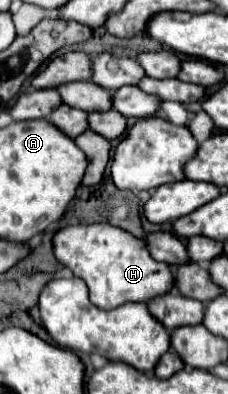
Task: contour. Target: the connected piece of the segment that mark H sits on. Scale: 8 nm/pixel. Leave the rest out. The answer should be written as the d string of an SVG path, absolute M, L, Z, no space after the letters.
M109 223L93 225L67 225L53 237L55 259L69 267L73 275L83 279L89 287L89 301L99 309L113 309L127 301L147 301L155 293L171 289L171 267L157 263L145 247L143 239L113 227Z

